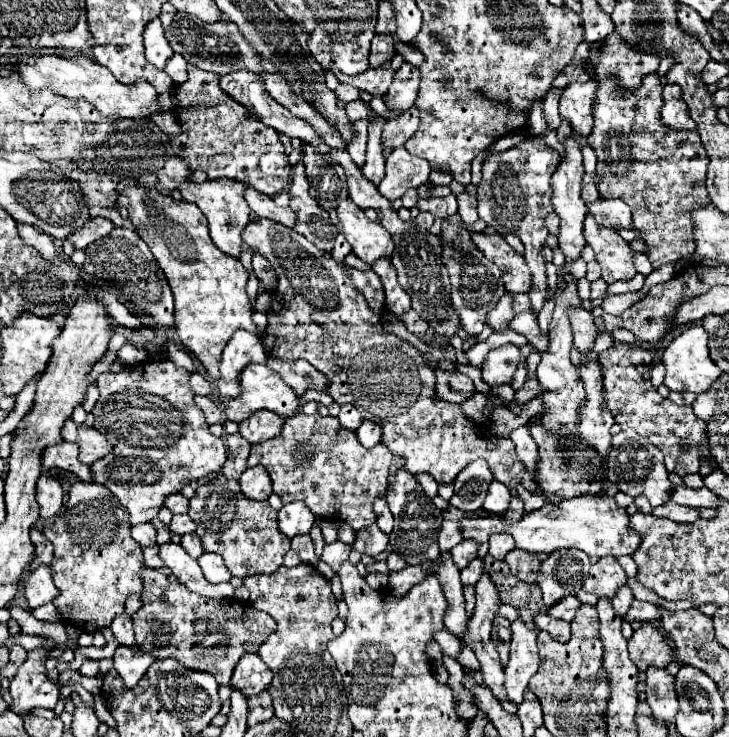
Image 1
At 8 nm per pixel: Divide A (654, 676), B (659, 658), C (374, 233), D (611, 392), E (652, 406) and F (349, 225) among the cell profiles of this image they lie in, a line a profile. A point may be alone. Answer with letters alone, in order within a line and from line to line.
A
B
C F
D E

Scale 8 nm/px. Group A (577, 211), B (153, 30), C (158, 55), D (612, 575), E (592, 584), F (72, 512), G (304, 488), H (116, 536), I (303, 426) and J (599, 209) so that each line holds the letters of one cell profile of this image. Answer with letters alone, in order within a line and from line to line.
A
B C
D E
F H
G I
J

